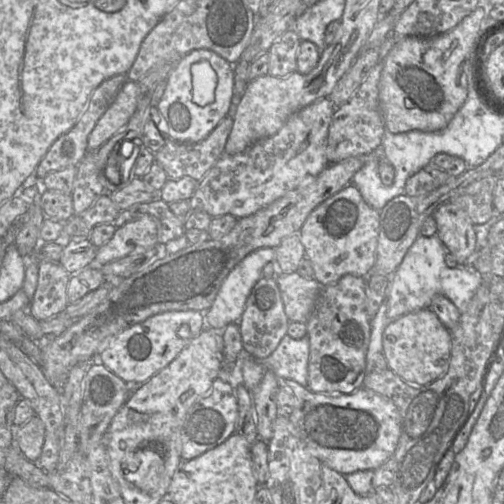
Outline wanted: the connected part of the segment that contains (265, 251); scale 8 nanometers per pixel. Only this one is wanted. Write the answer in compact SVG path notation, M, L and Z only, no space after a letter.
M260 248L243 258L224 279L212 306L204 313L207 327L222 331L228 324L238 323L247 298L263 277L262 268L275 261L275 248Z

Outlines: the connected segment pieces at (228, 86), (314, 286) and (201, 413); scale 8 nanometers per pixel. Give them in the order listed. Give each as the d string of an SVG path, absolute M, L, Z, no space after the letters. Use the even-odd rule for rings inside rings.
M195 49L183 56L170 72L163 95L157 109L167 124L167 135L178 142L200 142L204 140L228 115L233 98L234 65L212 50ZM201 60L206 60L217 75L215 99L206 106L199 106L193 102L191 66Z
M297 272L280 273L275 278L290 322L306 323L319 296L321 285L315 279L305 279Z
M217 377L208 394L198 400L187 412L181 431L182 461L196 458L226 441L235 433L237 418L238 404L234 385Z

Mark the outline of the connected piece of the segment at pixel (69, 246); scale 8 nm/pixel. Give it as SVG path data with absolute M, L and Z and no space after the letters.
M86 237L65 240L63 241L63 252L59 263L68 273L75 274L94 265L97 249Z

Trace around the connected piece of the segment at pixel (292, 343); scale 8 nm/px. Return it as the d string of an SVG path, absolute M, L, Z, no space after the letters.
M287 334L282 338L278 347L275 351L265 359L260 360L261 364L269 370L272 370L275 375L278 377L278 388L279 388L279 379L291 379L302 386L307 387L308 384L308 361L310 354L310 340L308 334L301 339L293 339Z

